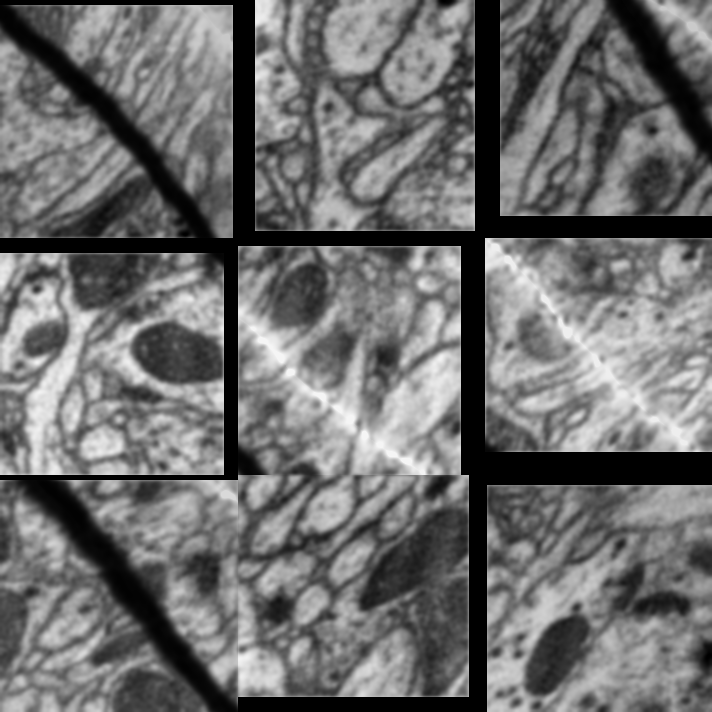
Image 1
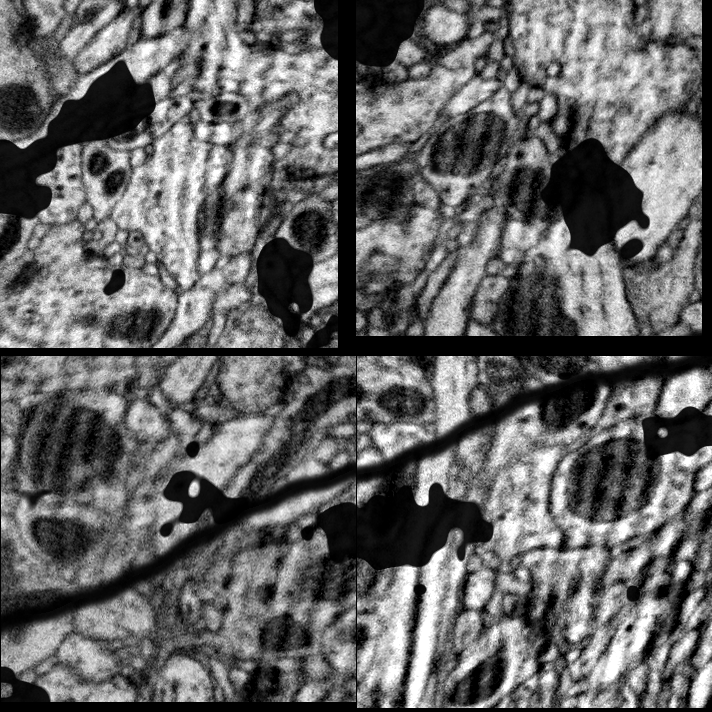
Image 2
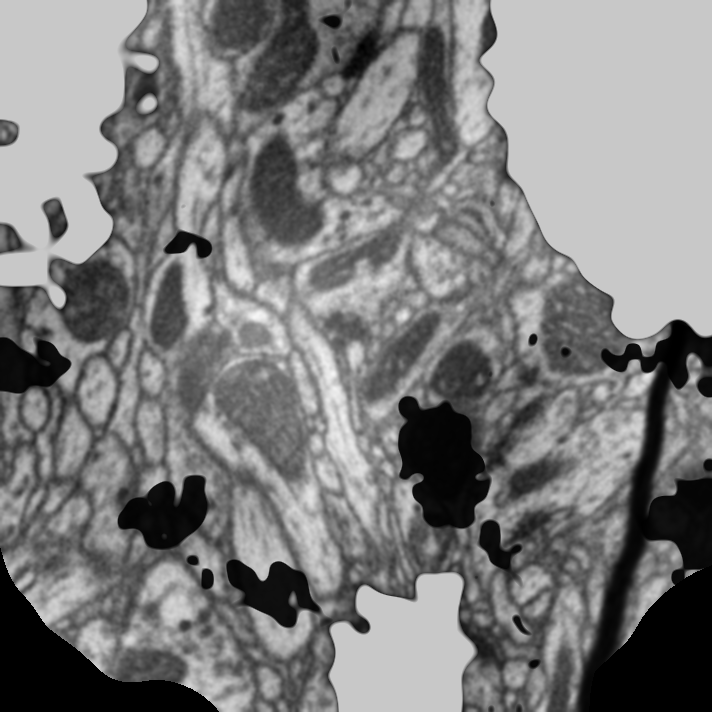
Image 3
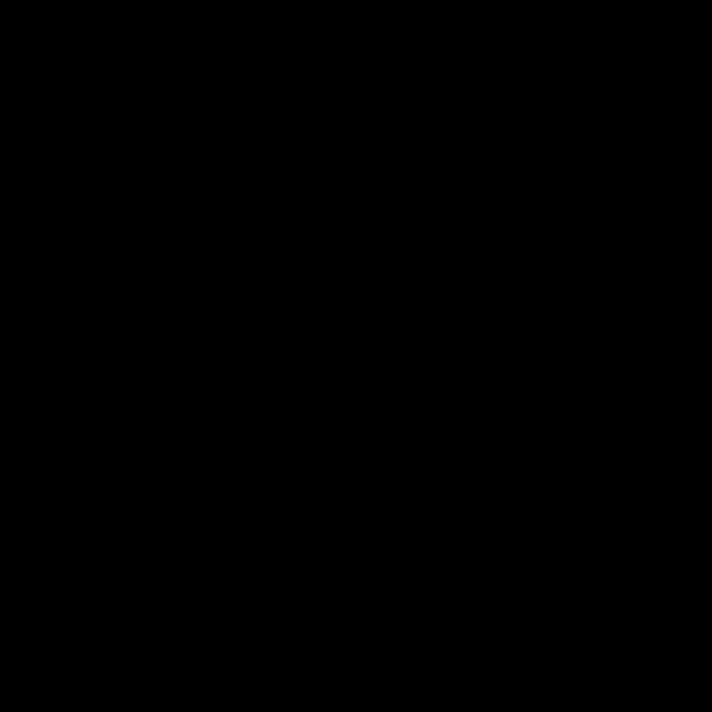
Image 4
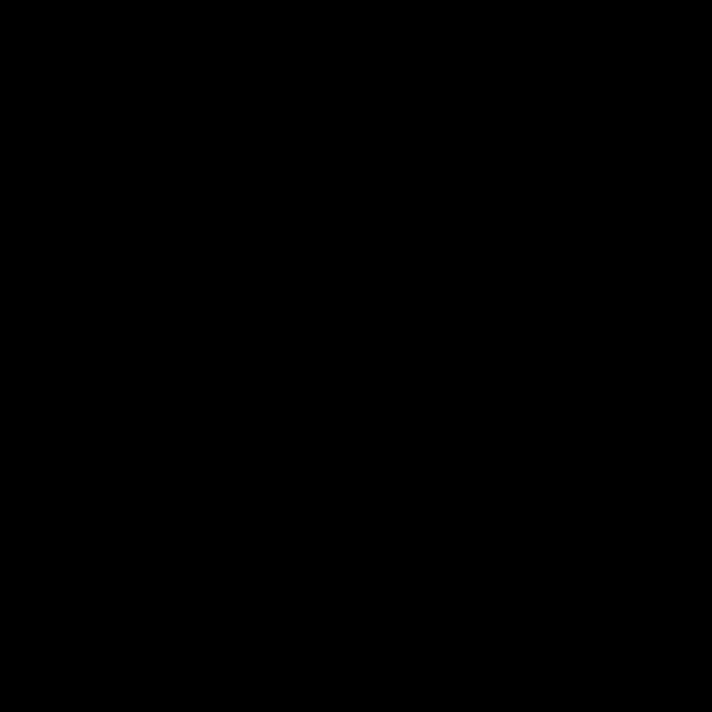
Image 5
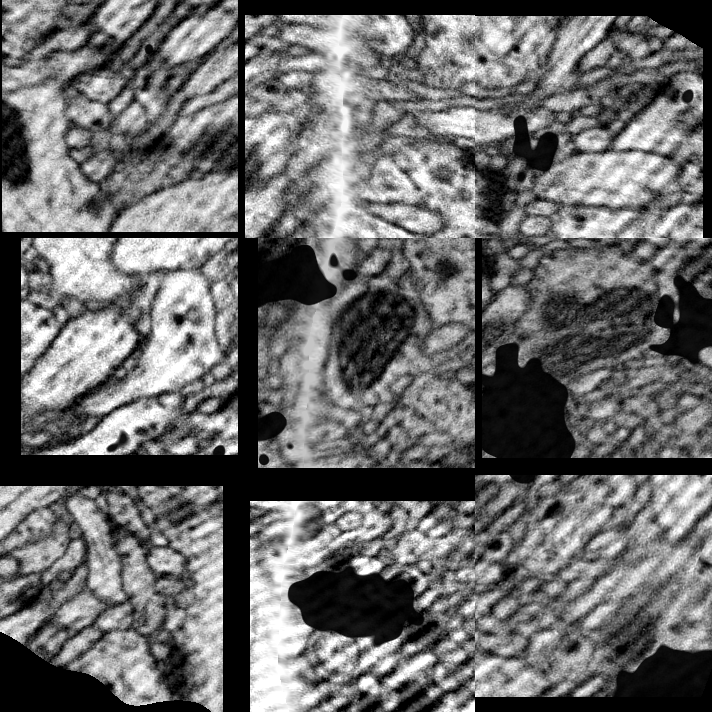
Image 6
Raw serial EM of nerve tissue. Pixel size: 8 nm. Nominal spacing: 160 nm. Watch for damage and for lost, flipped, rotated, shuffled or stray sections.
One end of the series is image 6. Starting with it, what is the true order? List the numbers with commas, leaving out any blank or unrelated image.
6, 1, 3, 2

